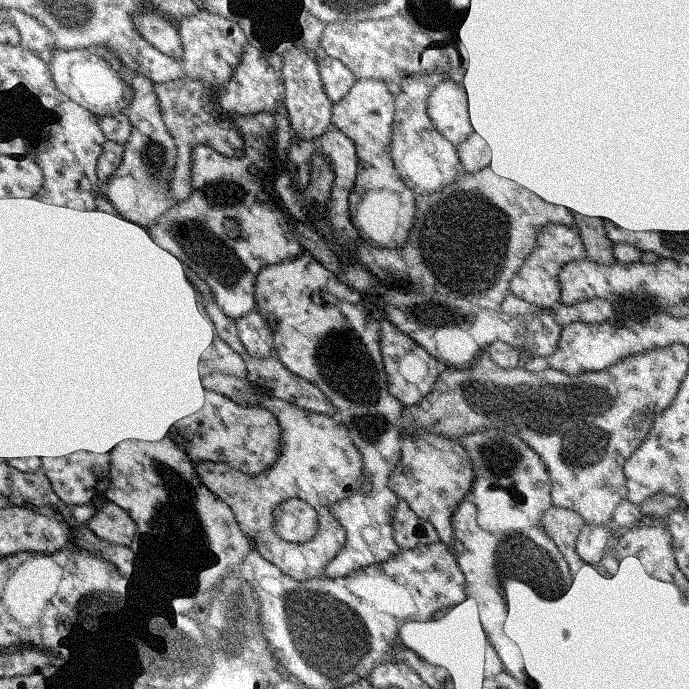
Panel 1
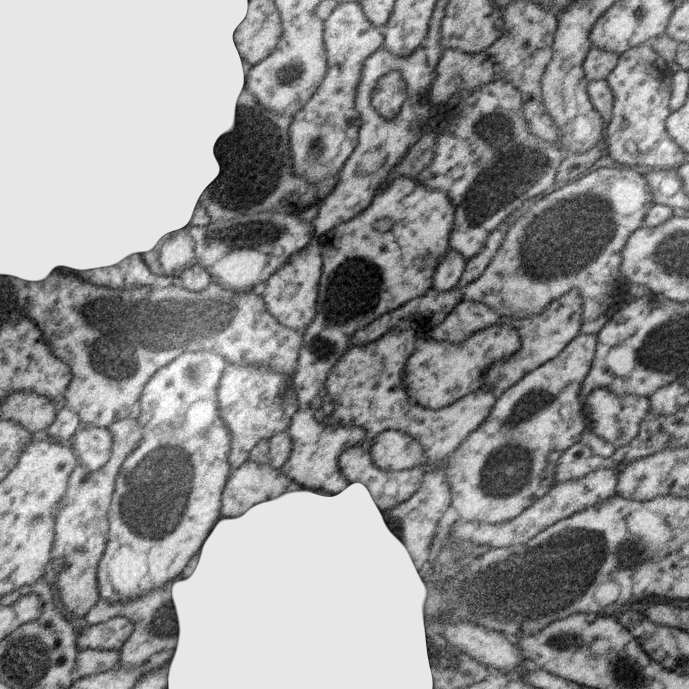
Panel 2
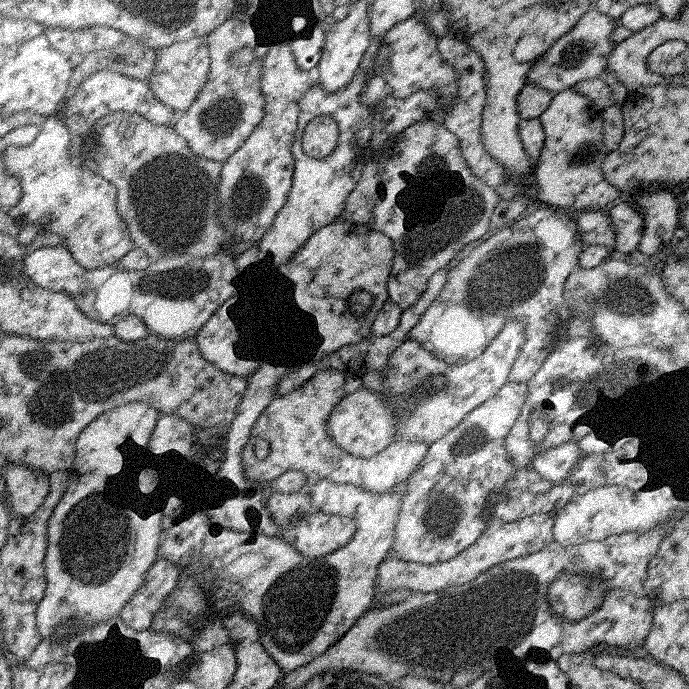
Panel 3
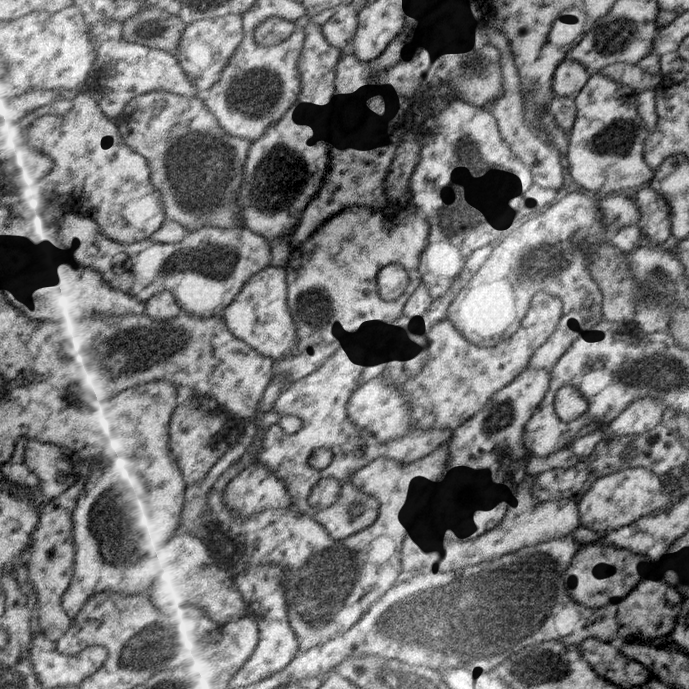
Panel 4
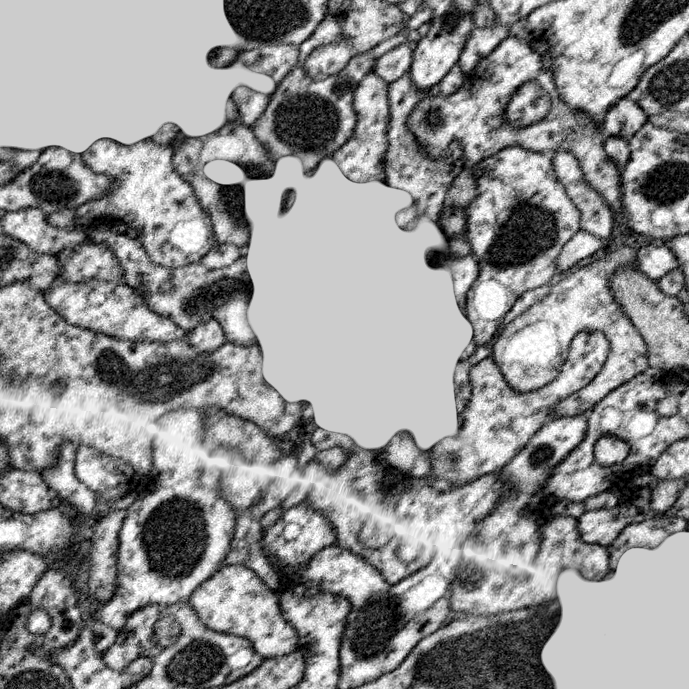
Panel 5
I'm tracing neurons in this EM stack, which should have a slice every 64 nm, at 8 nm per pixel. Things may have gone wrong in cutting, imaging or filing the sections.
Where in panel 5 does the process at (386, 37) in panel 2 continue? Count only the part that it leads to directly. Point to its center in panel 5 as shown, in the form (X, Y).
(452, 2)

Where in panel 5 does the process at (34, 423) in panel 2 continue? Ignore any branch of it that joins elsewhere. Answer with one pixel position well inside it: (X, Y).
(47, 380)

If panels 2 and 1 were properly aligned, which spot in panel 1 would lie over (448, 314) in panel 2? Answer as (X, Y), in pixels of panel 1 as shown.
(248, 383)

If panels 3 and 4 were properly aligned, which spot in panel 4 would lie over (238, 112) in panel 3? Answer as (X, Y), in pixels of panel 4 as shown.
(272, 88)

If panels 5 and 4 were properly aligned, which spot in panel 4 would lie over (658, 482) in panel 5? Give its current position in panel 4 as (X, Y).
(622, 435)

